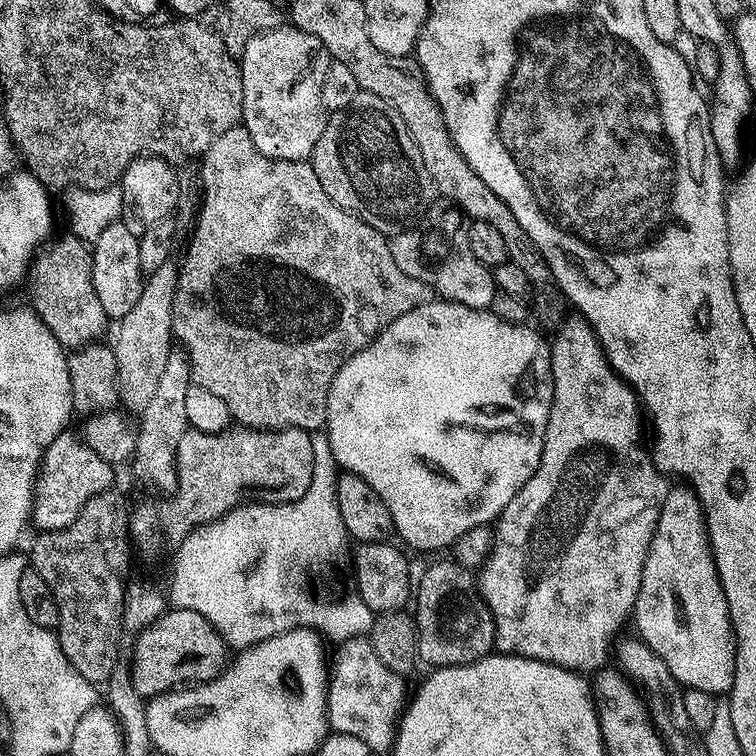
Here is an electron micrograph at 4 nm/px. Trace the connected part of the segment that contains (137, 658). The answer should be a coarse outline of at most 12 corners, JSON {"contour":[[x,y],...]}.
{"contour":[[169,607],[135,640],[130,675],[145,698],[212,680],[223,638]]}

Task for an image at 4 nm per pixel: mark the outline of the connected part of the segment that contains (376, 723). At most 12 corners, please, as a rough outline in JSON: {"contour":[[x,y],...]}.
{"contour":[[368,636],[337,648],[329,729],[393,747],[410,696]]}

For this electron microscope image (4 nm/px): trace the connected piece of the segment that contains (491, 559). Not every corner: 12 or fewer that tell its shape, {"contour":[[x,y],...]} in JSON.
{"contour":[[579,314],[478,591],[497,653],[592,674],[670,480]]}

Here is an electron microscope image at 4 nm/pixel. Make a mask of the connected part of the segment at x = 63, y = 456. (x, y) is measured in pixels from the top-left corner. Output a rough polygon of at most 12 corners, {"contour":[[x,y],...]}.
{"contour":[[65,430],[44,451],[31,523],[62,530],[113,487],[113,465]]}

